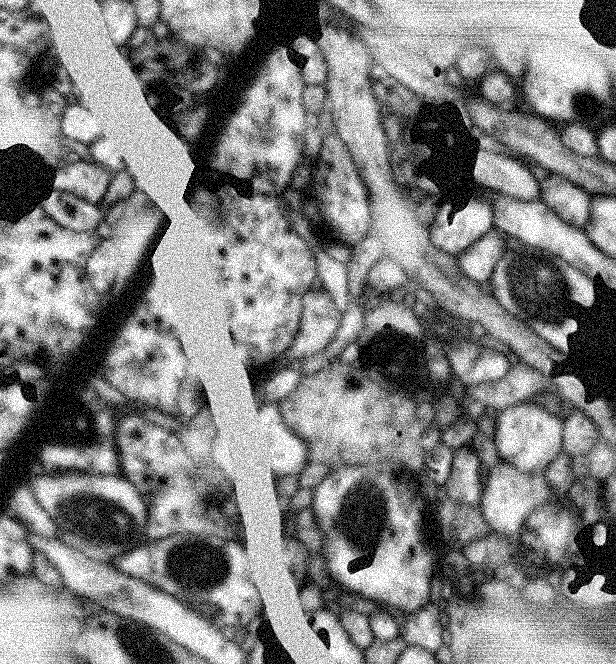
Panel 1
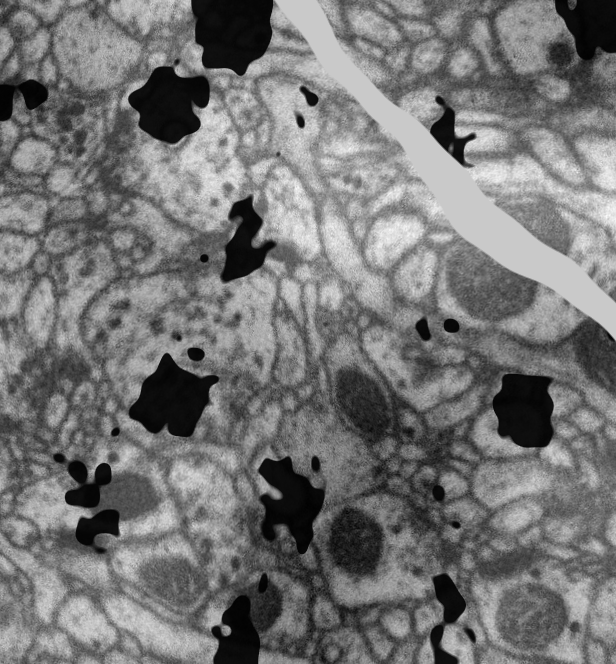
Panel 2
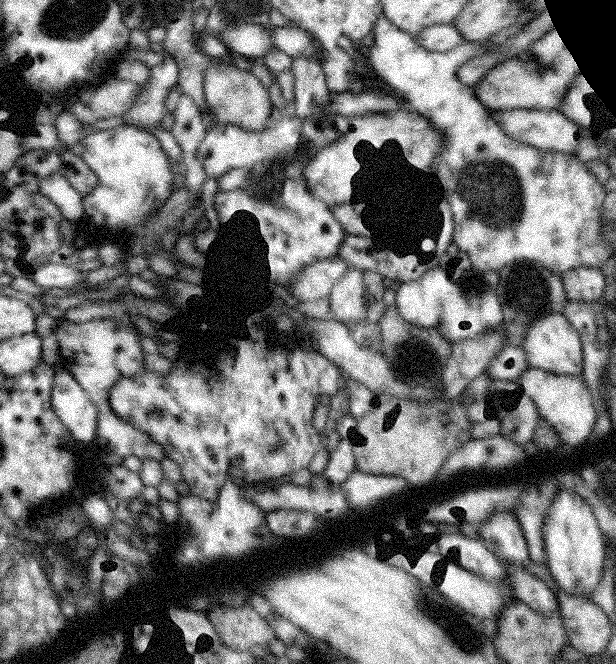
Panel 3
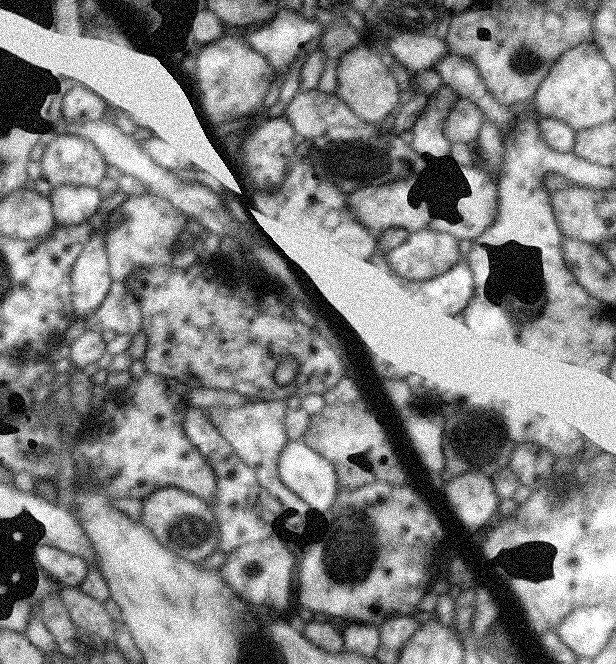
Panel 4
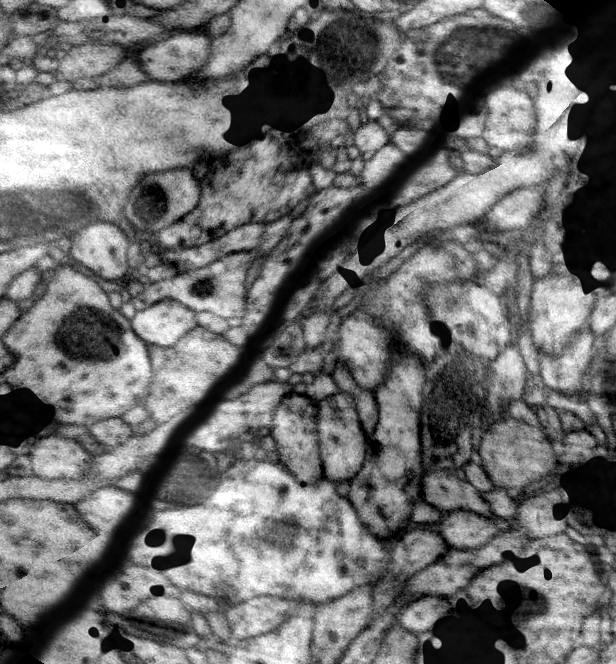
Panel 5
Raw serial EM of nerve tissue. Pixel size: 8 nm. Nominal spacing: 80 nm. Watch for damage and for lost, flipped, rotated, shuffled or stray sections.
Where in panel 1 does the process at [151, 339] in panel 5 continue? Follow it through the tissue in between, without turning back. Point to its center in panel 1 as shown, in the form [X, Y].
[280, 451]

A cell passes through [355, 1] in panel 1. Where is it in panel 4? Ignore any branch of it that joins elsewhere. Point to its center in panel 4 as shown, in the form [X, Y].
[290, 31]

